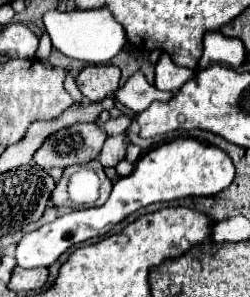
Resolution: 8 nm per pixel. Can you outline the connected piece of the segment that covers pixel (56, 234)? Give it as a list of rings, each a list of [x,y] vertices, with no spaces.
[[[174,139],[160,147],[144,153],[136,163],[134,171],[126,177],[120,177],[114,183],[110,199],[102,207],[80,209],[58,217],[56,221],[38,227],[32,233],[26,233],[16,247],[16,263],[20,267],[48,267],[72,245],[84,243],[94,237],[106,235],[114,225],[124,221],[130,213],[158,201],[174,201],[182,197],[208,197],[224,191],[234,181],[234,163],[214,145],[204,145],[196,139]]]

